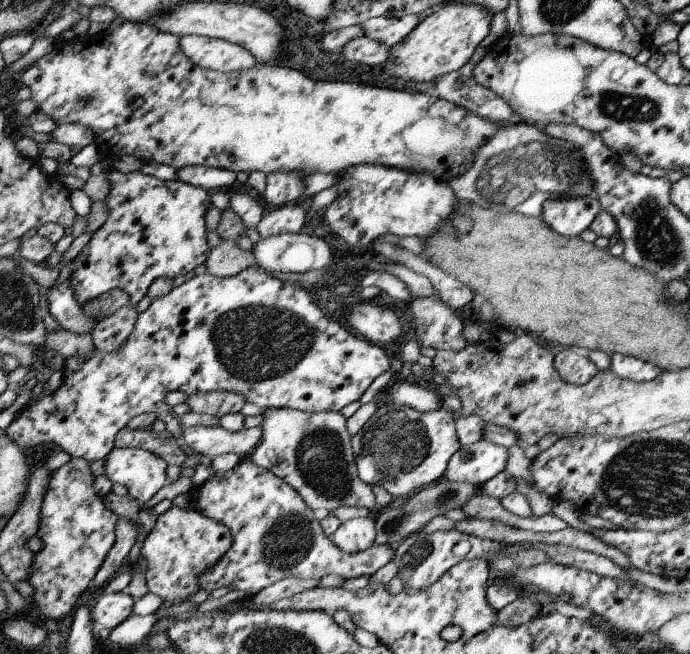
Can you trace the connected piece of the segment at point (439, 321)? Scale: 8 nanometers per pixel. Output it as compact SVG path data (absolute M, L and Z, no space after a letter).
M431 294L427 298L415 298L409 304L415 318L413 340L419 344L419 348L431 348L435 352L457 352L465 348L461 336L463 320L459 312L441 302L437 294Z

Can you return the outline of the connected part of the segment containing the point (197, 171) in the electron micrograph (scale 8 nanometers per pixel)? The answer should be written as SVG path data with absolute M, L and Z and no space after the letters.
M185 166L175 172L175 180L183 184L191 184L195 188L203 188L205 192L221 192L221 188L229 188L237 174L223 168L209 168L209 166Z

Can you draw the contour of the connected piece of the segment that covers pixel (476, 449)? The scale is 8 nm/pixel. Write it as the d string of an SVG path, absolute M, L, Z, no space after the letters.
M479 440L471 446L461 446L447 464L445 480L467 482L475 488L483 486L495 474L505 472L507 448L497 446L489 440Z

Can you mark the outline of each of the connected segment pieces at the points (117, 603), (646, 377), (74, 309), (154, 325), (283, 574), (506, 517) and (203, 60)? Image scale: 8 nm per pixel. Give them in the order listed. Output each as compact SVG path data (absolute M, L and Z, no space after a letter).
M119 592L119 594L101 594L95 602L95 606L89 608L91 622L95 626L113 630L115 626L119 626L123 620L127 620L131 616L133 604L135 602L129 596L125 596L123 592Z
M611 354L609 356L609 370L617 378L631 380L631 382L651 382L655 380L661 372L657 366L651 362L641 362L631 356L621 356L621 354Z
M69 278L65 282L61 282L59 286L51 286L45 302L47 302L47 312L55 318L59 328L65 328L67 332L73 332L73 334L87 334L87 332L91 334L93 332L93 328L95 328L93 320L83 316L81 306L73 298Z
M257 266L245 268L231 278L199 274L187 282L179 280L173 290L155 298L145 312L139 312L135 328L117 352L103 354L93 348L89 358L69 356L63 362L61 388L17 412L5 434L21 450L35 448L37 444L57 444L69 458L83 458L91 464L103 460L115 448L115 434L131 418L155 414L157 420L165 422L165 430L175 438L187 458L197 454L181 442L183 428L173 408L165 402L165 394L169 392L193 396L197 392L225 390L241 394L245 402L269 410L287 408L309 414L341 412L347 404L359 402L373 380L389 368L383 346L371 344L351 334L345 326L331 322L329 314L315 306L303 288L291 282L281 282Z
M247 458L223 474L211 476L199 488L191 488L189 508L221 522L231 534L231 546L225 556L197 580L199 590L205 592L225 586L231 592L237 590L249 598L285 578L321 580L327 574L335 574L343 580L353 580L373 576L391 562L391 554L395 554L389 546L369 546L355 554L339 552L323 534L321 522L317 522L299 494L277 476L269 474L269 470L253 466Z
M475 494L469 502L465 502L461 506L461 512L465 512L467 518L477 518L477 520L499 520L501 524L505 526L511 526L511 528L517 528L517 530L529 530L529 532L559 532L559 530L565 530L567 524L553 516L553 514L547 514L547 516L541 516L541 518L519 518L507 510L501 508L501 502L497 498L491 498L491 496L485 496L485 494Z
M181 36L179 50L181 54L185 54L185 58L189 58L193 66L199 66L203 70L217 70L227 74L255 66L253 54L225 40L205 36Z

